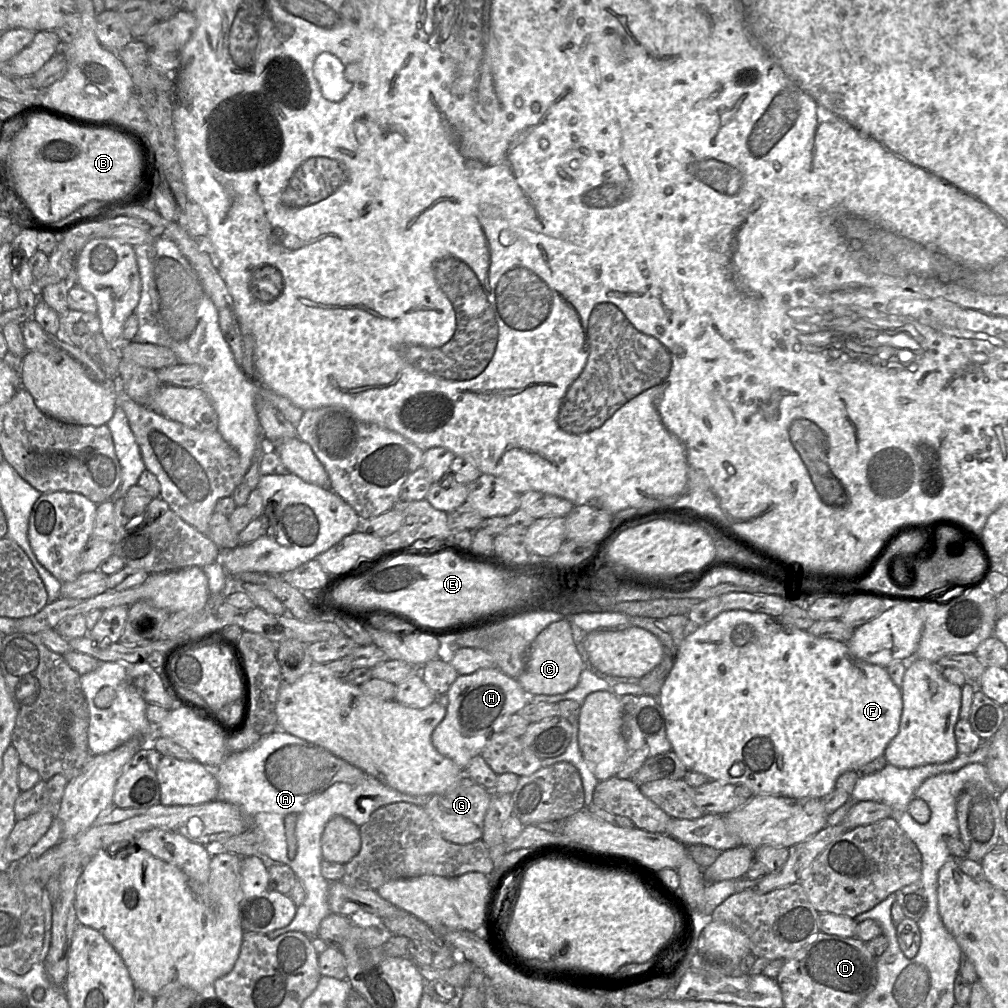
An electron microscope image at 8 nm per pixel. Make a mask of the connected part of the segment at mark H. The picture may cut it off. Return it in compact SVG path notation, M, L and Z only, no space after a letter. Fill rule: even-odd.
M496 667L458 675L446 692L446 713L434 728L431 742L440 754L464 770L470 760L482 752L490 737L505 728L509 717L530 701L530 695L535 694L525 692L516 678Z

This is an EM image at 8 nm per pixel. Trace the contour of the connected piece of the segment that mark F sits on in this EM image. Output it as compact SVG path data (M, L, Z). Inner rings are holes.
M746 610L721 612L705 625L693 629L682 641L673 667L658 695L665 720L666 735L672 750L688 771L706 775L711 781L747 786L754 794L793 798L823 798L835 789L837 778L849 770L859 770L879 756L898 734L903 702L901 690L890 678L887 668L856 658L847 643L813 636L805 630L787 626L779 618Z

